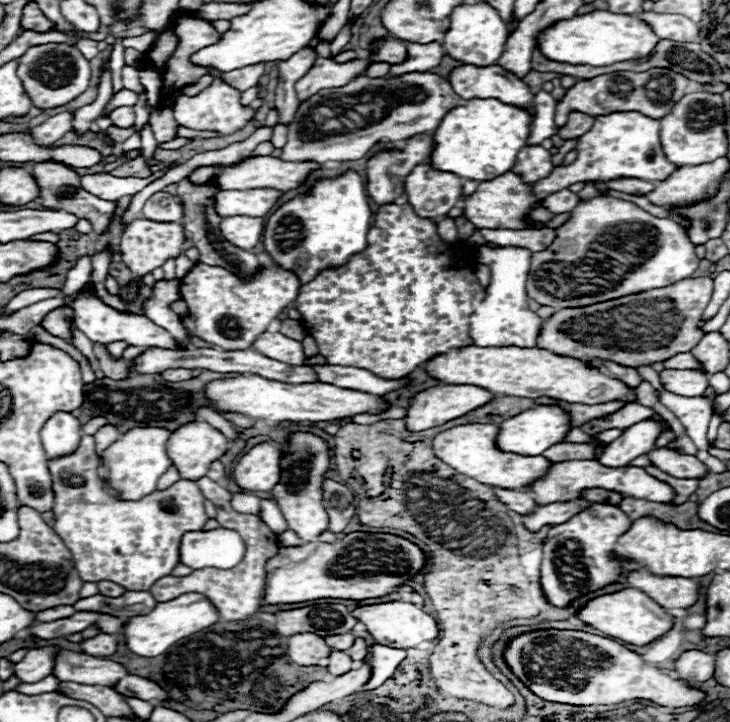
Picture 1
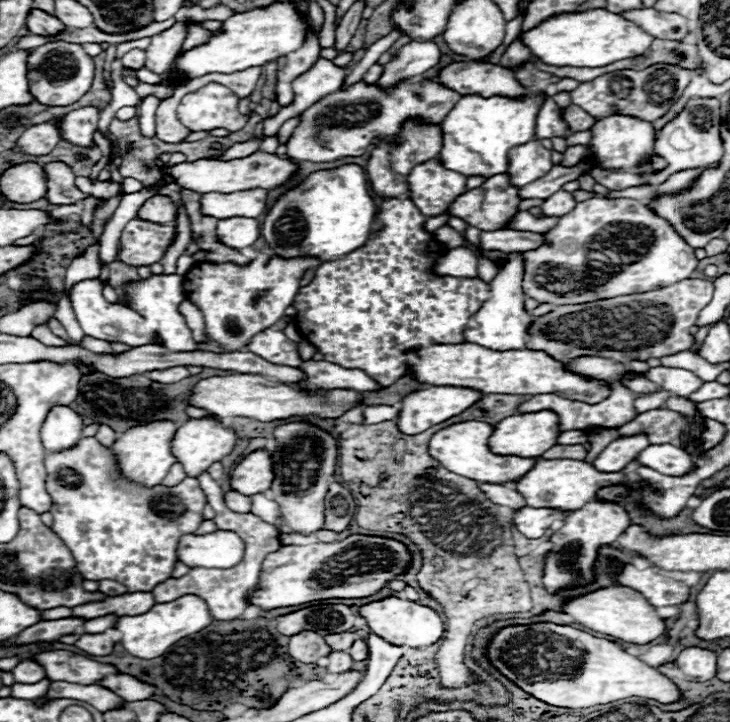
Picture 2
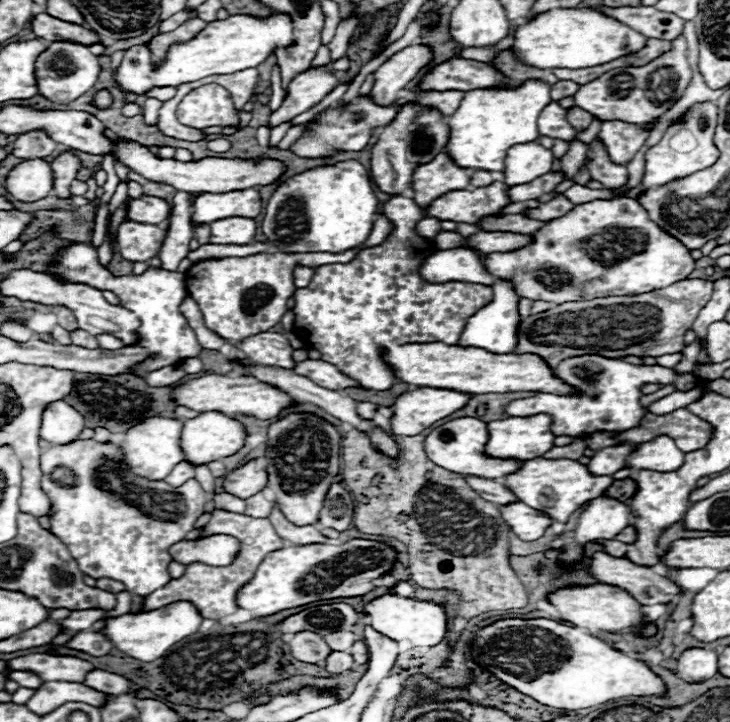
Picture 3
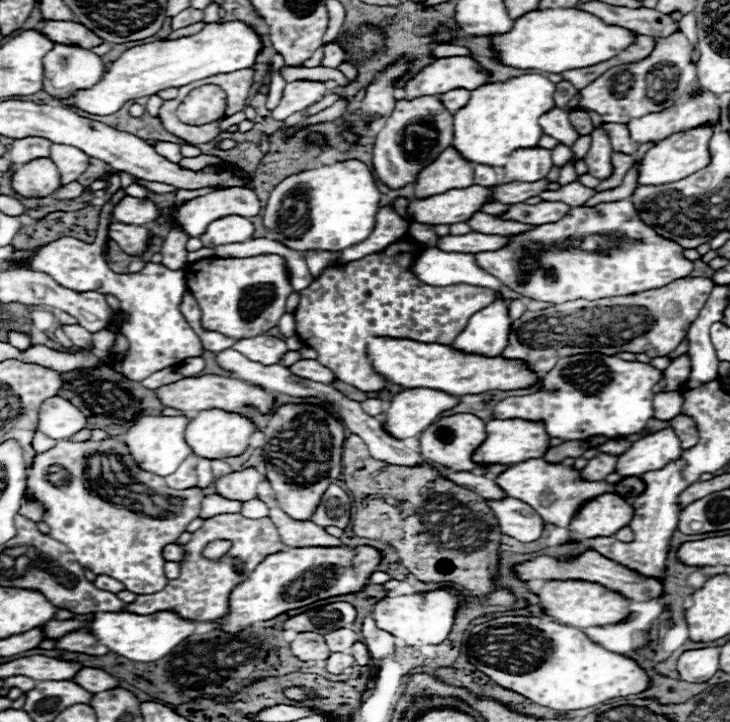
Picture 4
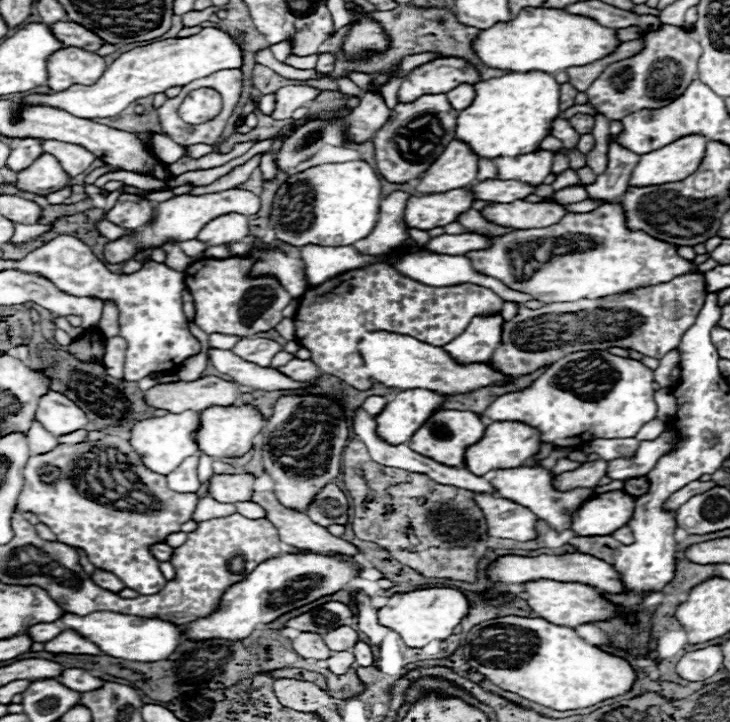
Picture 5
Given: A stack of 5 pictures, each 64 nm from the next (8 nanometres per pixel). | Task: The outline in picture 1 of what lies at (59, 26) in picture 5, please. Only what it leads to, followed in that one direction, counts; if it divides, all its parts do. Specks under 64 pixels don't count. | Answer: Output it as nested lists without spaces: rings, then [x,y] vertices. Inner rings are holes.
[[[28,2],[28,6],[24,6],[20,24],[22,24],[22,28],[36,30],[36,32],[46,32],[52,28],[52,24],[48,24],[48,18],[44,18],[44,14],[36,6],[36,2]]]

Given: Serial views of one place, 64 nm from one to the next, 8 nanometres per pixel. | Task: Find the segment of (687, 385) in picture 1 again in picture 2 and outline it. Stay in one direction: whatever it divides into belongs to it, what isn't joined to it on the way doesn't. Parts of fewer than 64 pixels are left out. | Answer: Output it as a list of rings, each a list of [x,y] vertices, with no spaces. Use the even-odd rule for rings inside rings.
[[[652,368],[646,374],[648,380],[656,382],[662,390],[666,392],[676,392],[678,396],[690,396],[692,392],[696,392],[704,382],[690,370],[682,370],[682,368]]]

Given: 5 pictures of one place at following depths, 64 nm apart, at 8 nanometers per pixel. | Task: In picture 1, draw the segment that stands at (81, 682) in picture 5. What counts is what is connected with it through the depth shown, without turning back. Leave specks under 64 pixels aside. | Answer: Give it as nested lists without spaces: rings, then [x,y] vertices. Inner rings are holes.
[[[128,676],[128,678],[124,678],[124,682],[120,682],[120,686],[114,686],[114,690],[124,696],[134,696],[134,698],[140,698],[140,700],[146,700],[152,704],[160,704],[160,702],[168,700],[168,692],[148,678]]]

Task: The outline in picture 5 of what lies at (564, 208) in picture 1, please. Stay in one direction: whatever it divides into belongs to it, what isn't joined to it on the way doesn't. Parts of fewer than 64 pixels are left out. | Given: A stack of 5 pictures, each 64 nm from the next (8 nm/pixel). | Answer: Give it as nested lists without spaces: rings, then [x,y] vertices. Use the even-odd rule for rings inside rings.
[[[512,202],[512,204],[494,204],[482,210],[484,218],[496,222],[500,226],[512,226],[516,230],[528,228],[544,228],[562,220],[566,214],[564,206],[554,202]]]

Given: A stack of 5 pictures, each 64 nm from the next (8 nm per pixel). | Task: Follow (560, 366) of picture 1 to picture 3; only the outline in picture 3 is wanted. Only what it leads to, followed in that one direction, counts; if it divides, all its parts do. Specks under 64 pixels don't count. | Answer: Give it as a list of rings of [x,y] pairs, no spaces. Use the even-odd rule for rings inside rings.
[[[442,342],[432,344],[404,344],[394,346],[386,354],[386,362],[394,366],[396,378],[414,386],[448,388],[468,394],[504,394],[504,392],[550,392],[574,396],[574,386],[556,378],[554,370],[538,354],[492,354],[474,346],[448,346]]]

